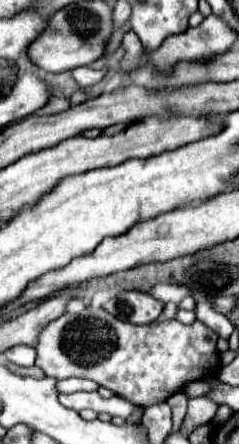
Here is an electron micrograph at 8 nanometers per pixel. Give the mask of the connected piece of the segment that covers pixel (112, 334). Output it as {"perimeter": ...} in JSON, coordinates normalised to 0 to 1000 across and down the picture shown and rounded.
{"perimeter":[[[364,691],[331,709],[255,709],[172,745],[146,777],[146,822],[205,849],[364,849],[565,912],[640,912],[690,903],[749,867],[908,849],[925,822],[900,773],[908,755],[841,723],[808,732],[749,723],[556,732],[515,727],[439,696]]]}

